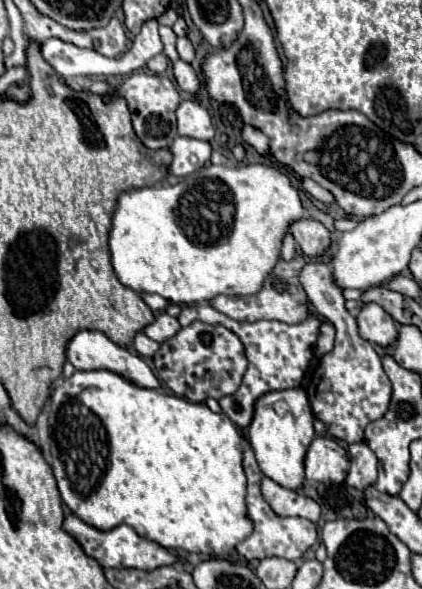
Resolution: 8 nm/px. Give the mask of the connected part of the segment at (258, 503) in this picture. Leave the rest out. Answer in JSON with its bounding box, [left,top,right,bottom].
[237,443,317,561]

